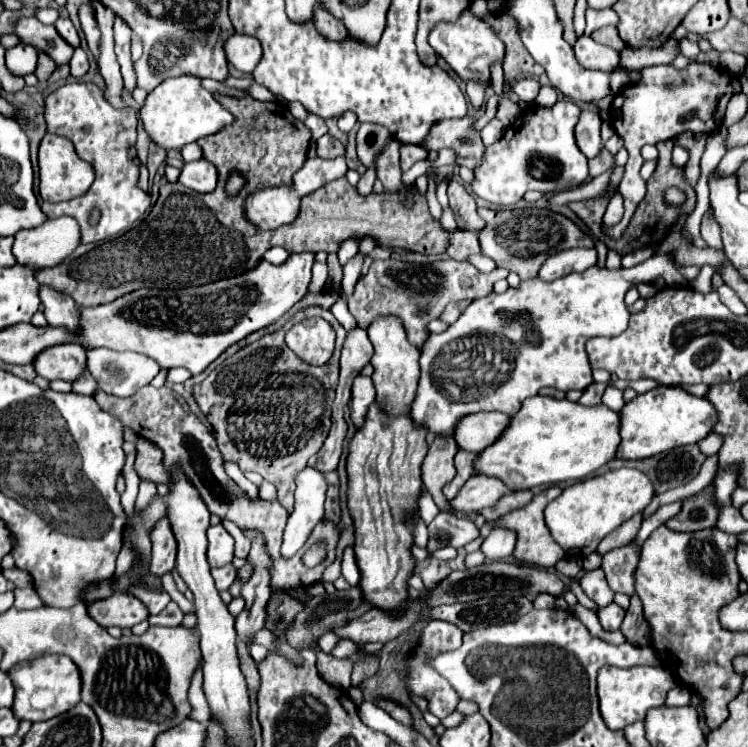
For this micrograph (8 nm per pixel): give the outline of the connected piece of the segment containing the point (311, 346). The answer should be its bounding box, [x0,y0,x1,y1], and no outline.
[286,318,334,366]

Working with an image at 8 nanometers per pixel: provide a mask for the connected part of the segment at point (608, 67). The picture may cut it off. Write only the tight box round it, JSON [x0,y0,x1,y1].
[574,34,618,72]

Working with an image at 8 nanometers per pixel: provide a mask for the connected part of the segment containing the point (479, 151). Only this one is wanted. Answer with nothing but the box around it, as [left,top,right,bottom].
[432,118,484,170]

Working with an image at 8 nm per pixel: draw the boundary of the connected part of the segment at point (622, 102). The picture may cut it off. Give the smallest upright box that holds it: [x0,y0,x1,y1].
[604,62,732,234]

